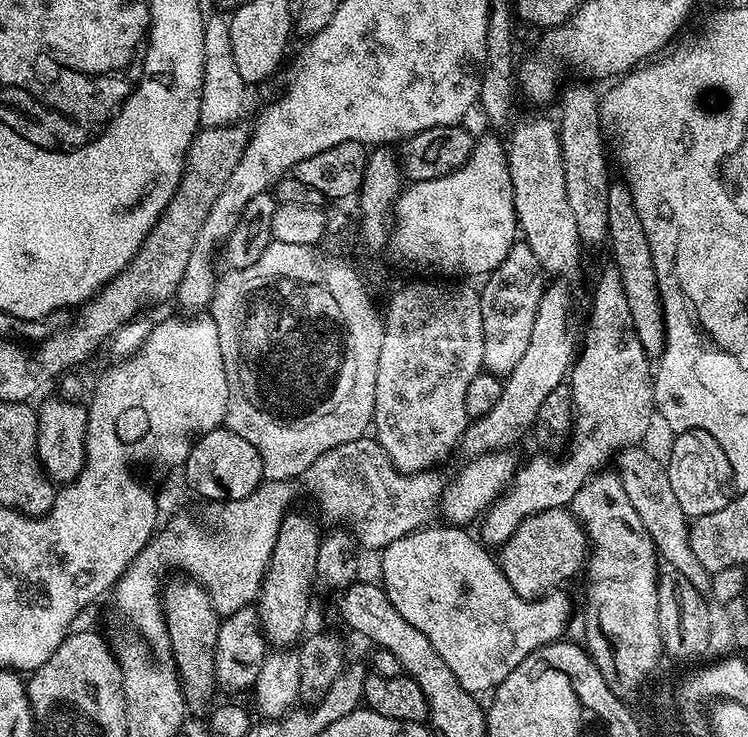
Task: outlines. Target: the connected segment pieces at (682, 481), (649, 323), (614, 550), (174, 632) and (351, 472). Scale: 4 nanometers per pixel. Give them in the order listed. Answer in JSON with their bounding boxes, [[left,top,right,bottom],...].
[[666,432,729,518],[606,183,666,358],[570,470,664,693],[162,578,221,717],[302,438,446,550]]

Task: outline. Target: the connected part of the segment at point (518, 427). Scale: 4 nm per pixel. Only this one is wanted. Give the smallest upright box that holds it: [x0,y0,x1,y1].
[462,282,574,458]

